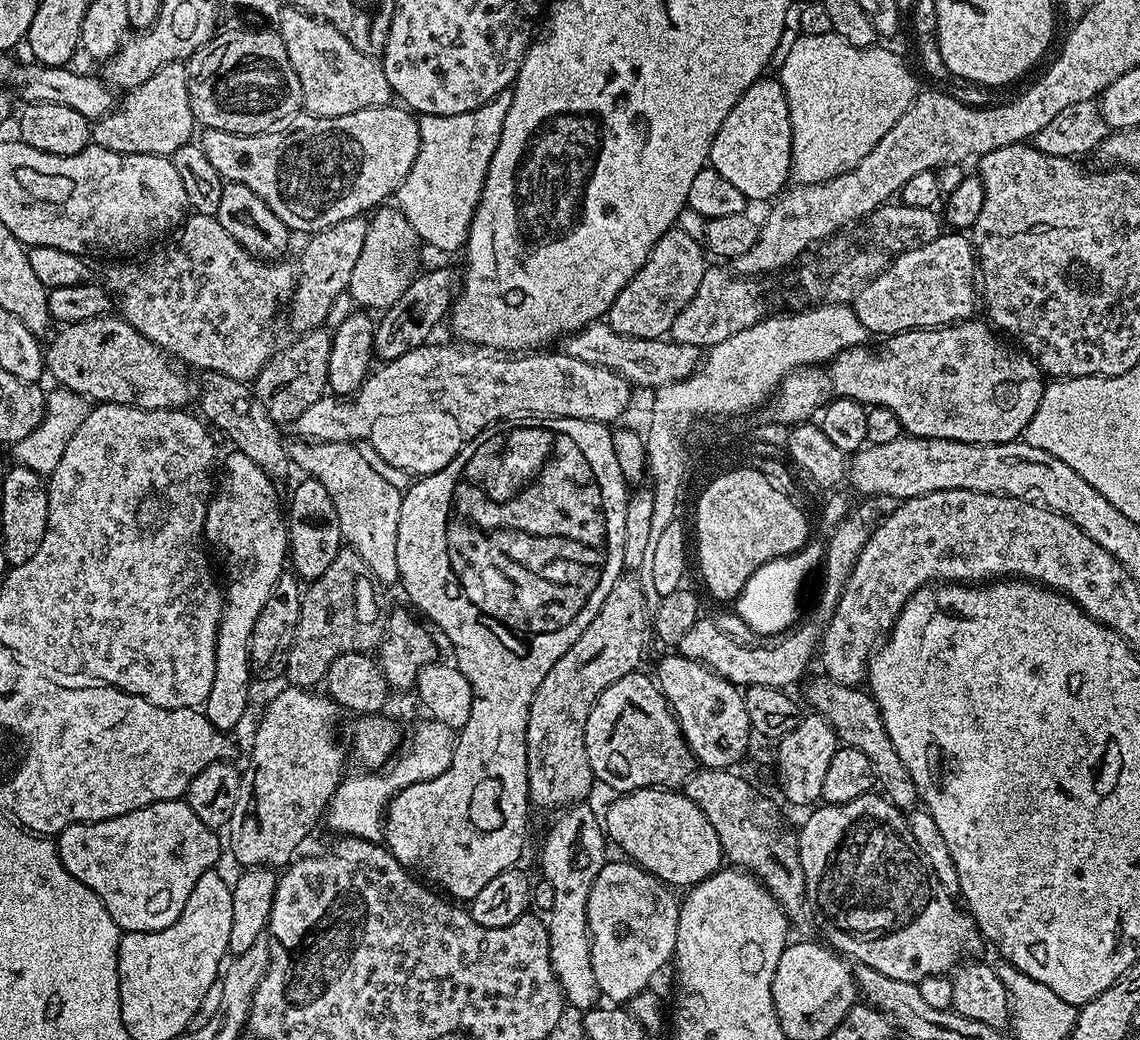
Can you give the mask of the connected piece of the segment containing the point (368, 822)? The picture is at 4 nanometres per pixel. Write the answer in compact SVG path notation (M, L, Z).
M428 718L416 728L408 752L401 751L394 762L389 763L379 774L360 774L341 779L332 803L328 805L326 824L337 828L337 833L357 836L363 840L379 841L384 835L384 813L392 797L401 788L430 778L438 778L450 766L454 751L454 732L442 722Z

